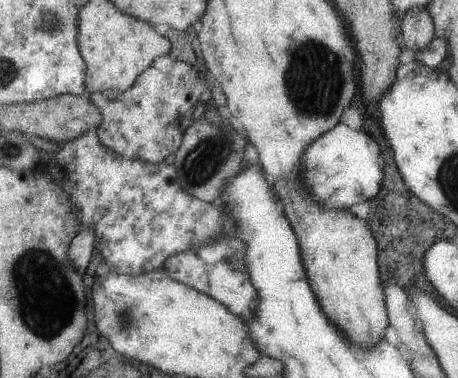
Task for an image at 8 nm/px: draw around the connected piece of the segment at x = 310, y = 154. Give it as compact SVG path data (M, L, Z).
M339 123L319 136L305 152L303 180L313 198L323 208L345 210L370 201L381 193L385 182L385 160L381 146L363 129L355 130Z

